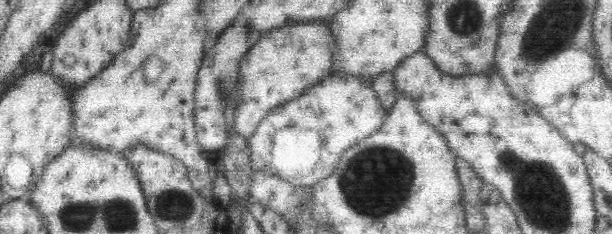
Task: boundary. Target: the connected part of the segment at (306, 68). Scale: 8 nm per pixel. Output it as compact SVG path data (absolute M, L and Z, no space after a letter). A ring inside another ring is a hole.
M326 20L279 27L265 33L258 42L251 45L238 63L241 105L233 111L233 127L237 127L237 133L243 135L240 137L249 137L271 110L299 97L305 90L327 77L333 67L334 47L334 37L328 30Z

